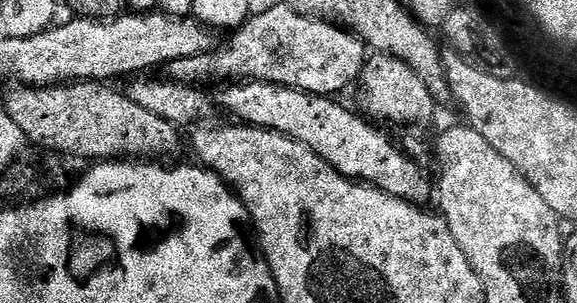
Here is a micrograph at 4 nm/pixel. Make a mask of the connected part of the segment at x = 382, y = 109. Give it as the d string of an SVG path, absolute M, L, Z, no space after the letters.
M372 54L364 62L363 71L357 80L358 87L359 99L364 107L362 110L375 121L381 119L385 123L427 123L437 110L433 93L429 93L425 81L421 81L421 77L417 77L417 73L413 73L413 69L405 65L405 61L392 55Z

